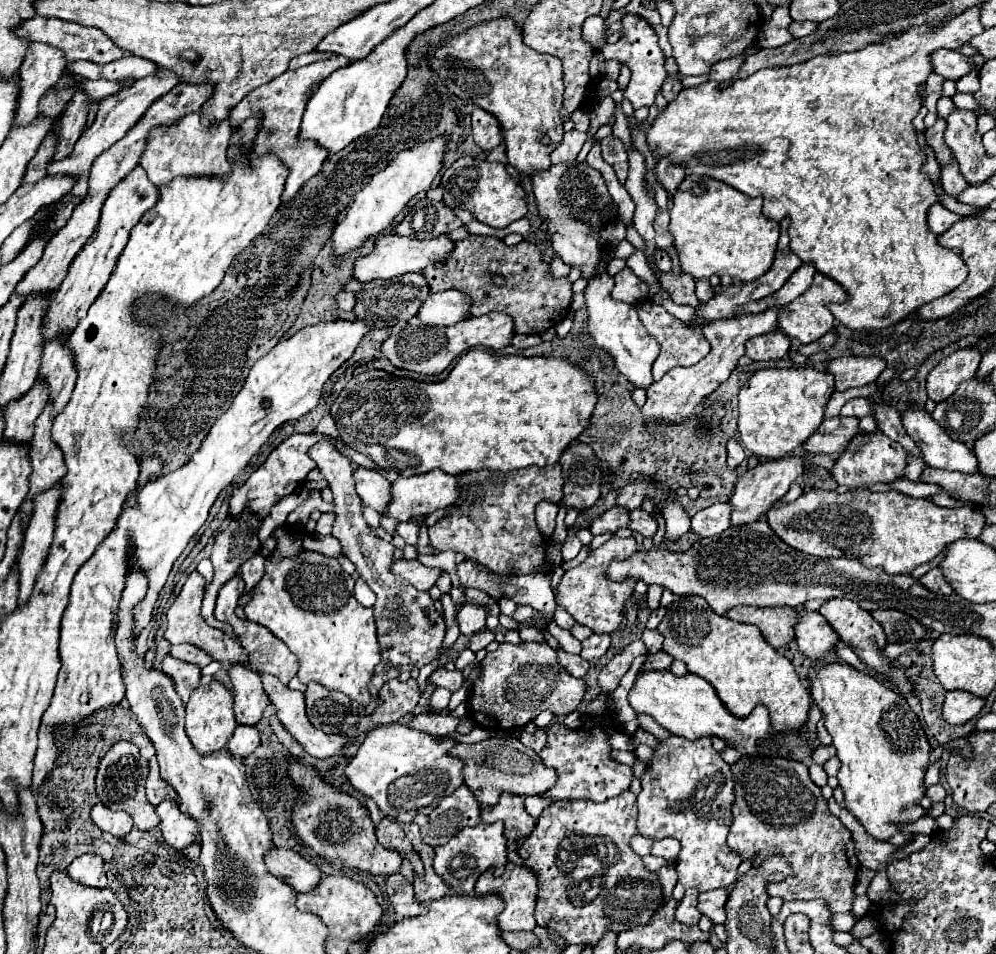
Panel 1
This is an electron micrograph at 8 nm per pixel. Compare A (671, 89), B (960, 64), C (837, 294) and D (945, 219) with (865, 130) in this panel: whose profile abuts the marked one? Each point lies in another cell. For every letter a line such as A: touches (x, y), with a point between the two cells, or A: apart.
A: touches (676, 95)
B: touches (935, 50)
C: touches (839, 283)
D: touches (926, 219)

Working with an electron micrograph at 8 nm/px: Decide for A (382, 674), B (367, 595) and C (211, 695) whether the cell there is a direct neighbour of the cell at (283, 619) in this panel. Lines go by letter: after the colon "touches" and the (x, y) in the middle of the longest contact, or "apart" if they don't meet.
A: touches (380, 654)
B: touches (356, 598)
C: apart

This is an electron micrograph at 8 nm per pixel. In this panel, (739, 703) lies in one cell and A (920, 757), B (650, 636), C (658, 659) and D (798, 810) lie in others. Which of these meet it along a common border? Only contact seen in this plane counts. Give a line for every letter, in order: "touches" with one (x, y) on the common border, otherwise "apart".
A: touches (810, 695)
B: touches (662, 636)
C: touches (669, 654)
D: apart

